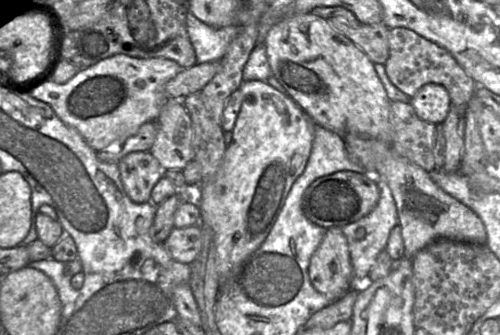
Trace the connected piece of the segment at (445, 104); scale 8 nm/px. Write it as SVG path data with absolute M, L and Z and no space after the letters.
M436 83L423 85L410 104L419 118L434 124L443 123L452 106L448 91Z

